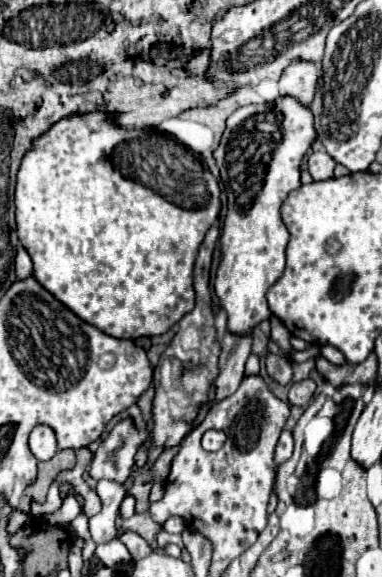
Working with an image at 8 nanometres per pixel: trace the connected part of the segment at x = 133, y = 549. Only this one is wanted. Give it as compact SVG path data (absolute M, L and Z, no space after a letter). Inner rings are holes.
M119 528L117 530L117 536L115 538L119 538L127 548L129 548L129 552L131 552L131 556L133 558L145 558L145 554L149 554L151 550L149 550L149 544L137 534L137 532L133 532L133 530L125 530L125 528Z

